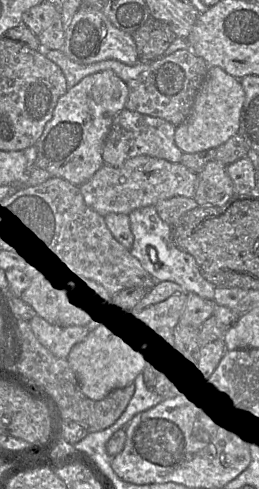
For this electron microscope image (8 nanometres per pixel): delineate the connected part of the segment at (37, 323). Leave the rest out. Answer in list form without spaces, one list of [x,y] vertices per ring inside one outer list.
[[[39,315],[34,316],[29,325],[38,341],[59,358],[67,359],[72,347],[90,335],[87,327],[61,327],[47,322]]]

